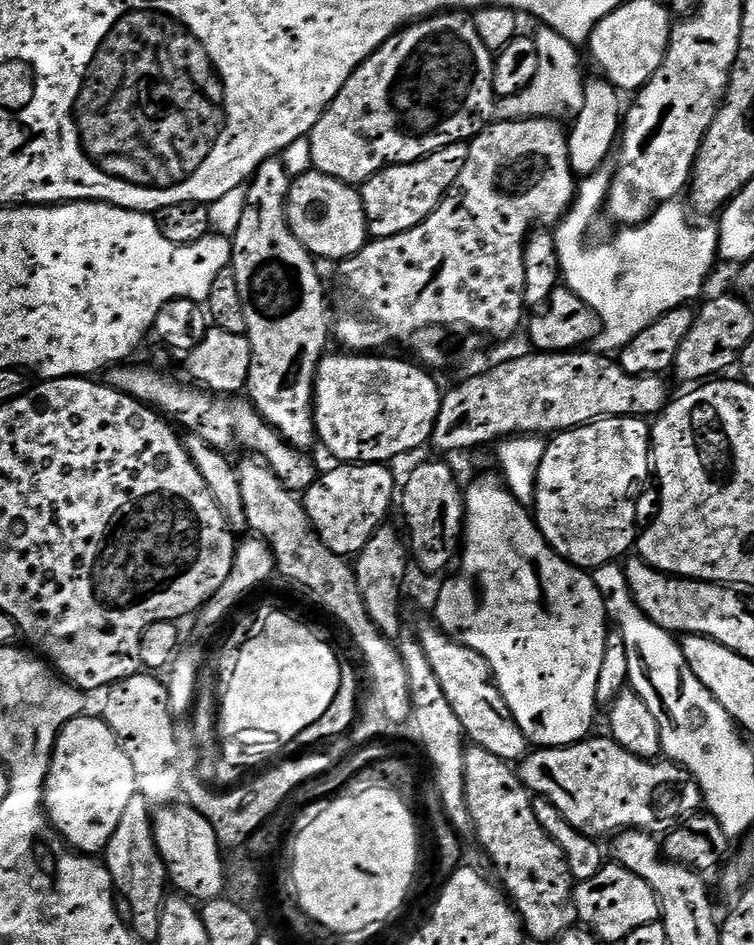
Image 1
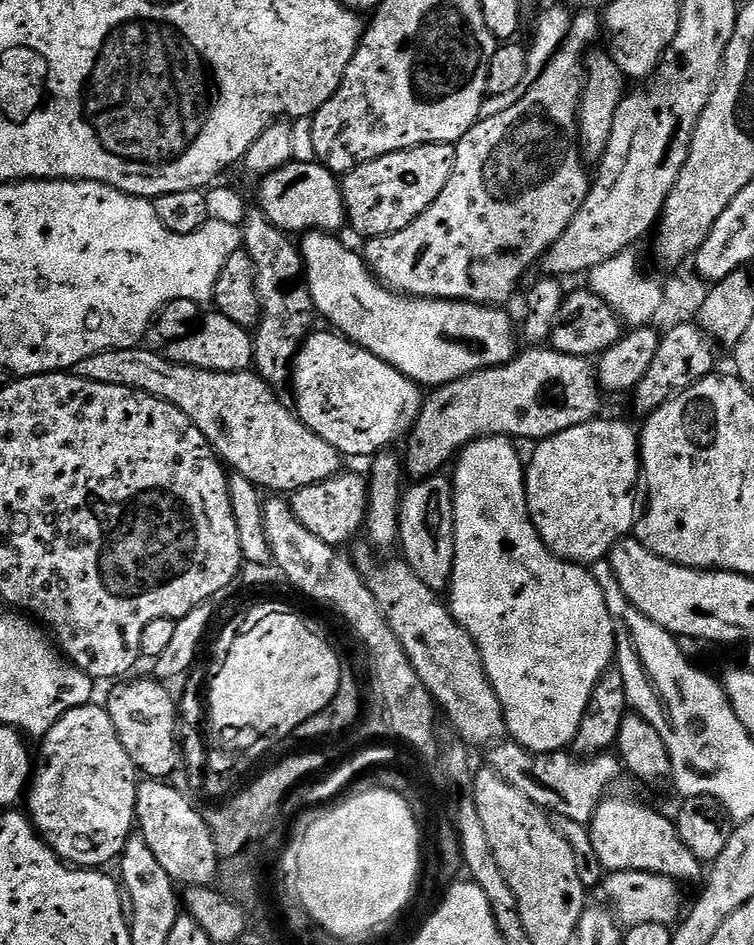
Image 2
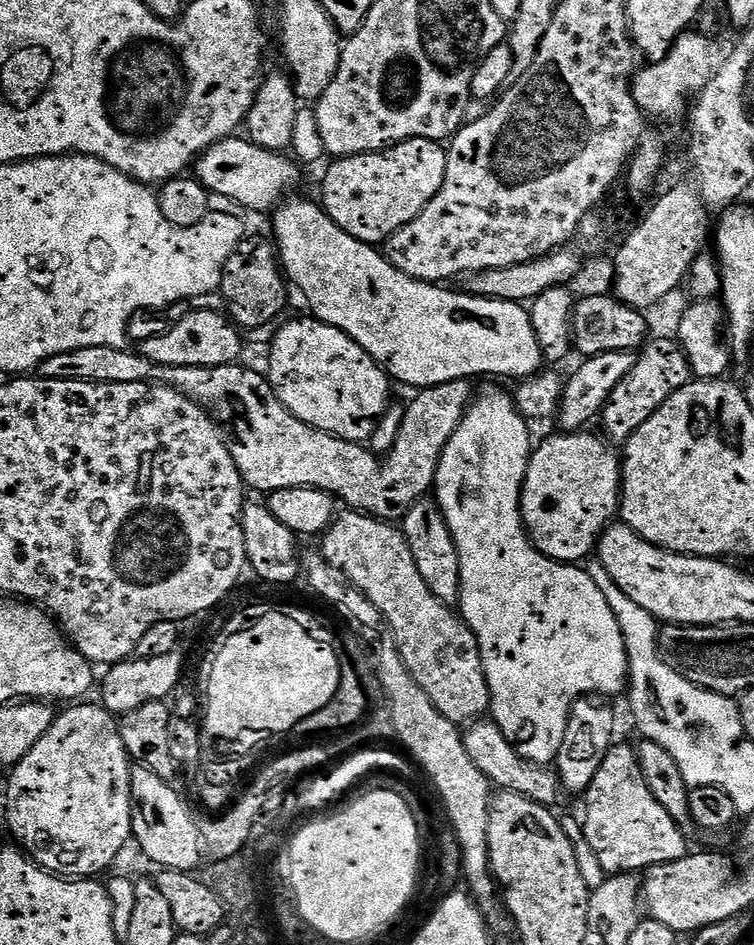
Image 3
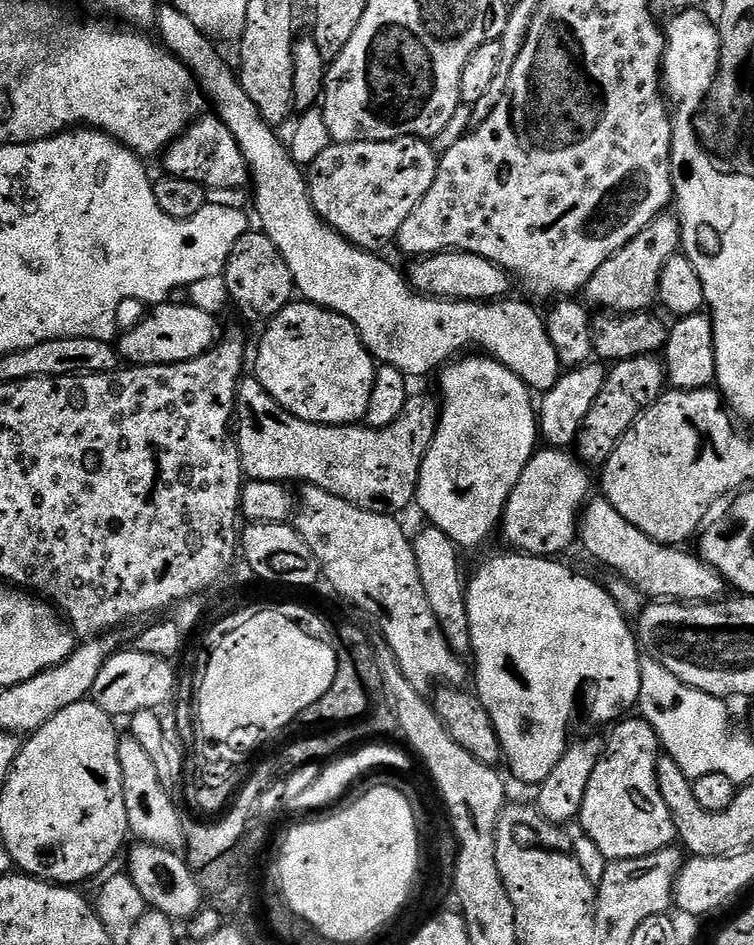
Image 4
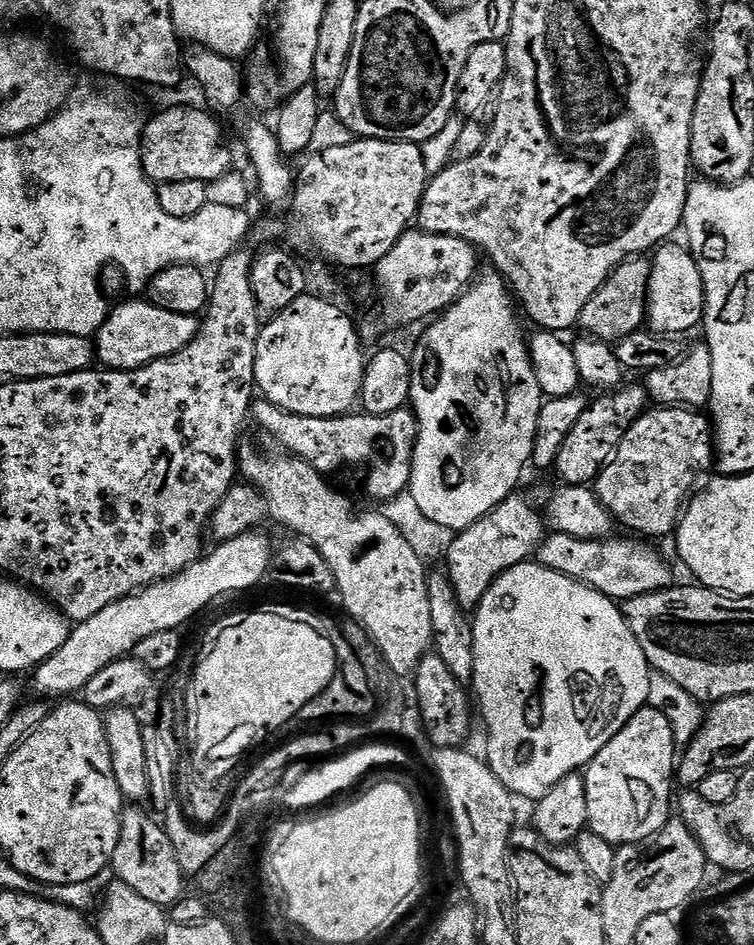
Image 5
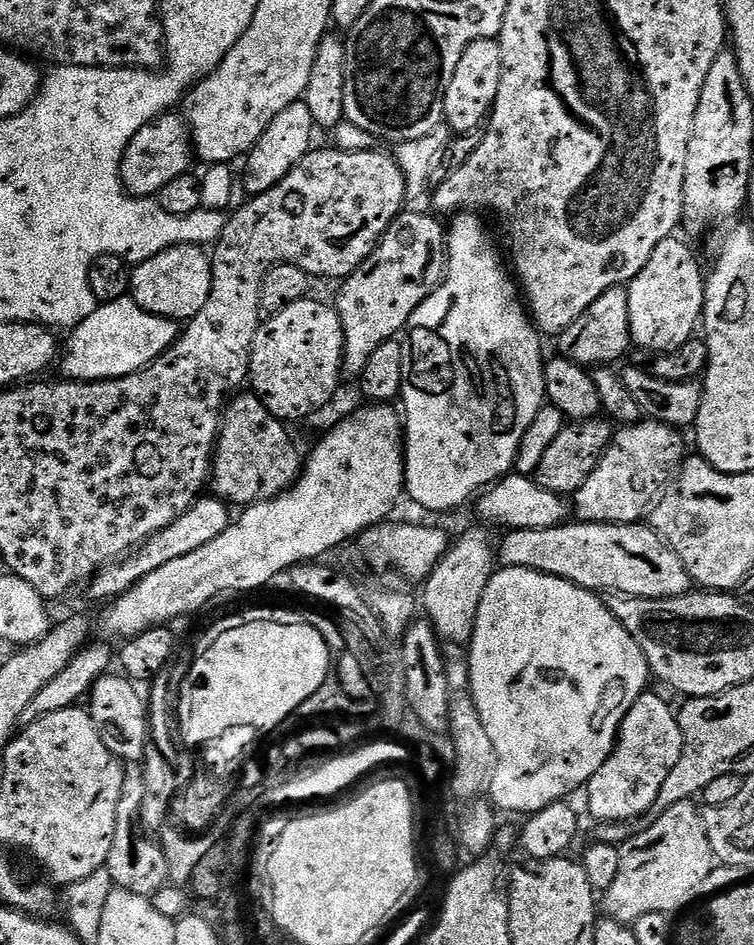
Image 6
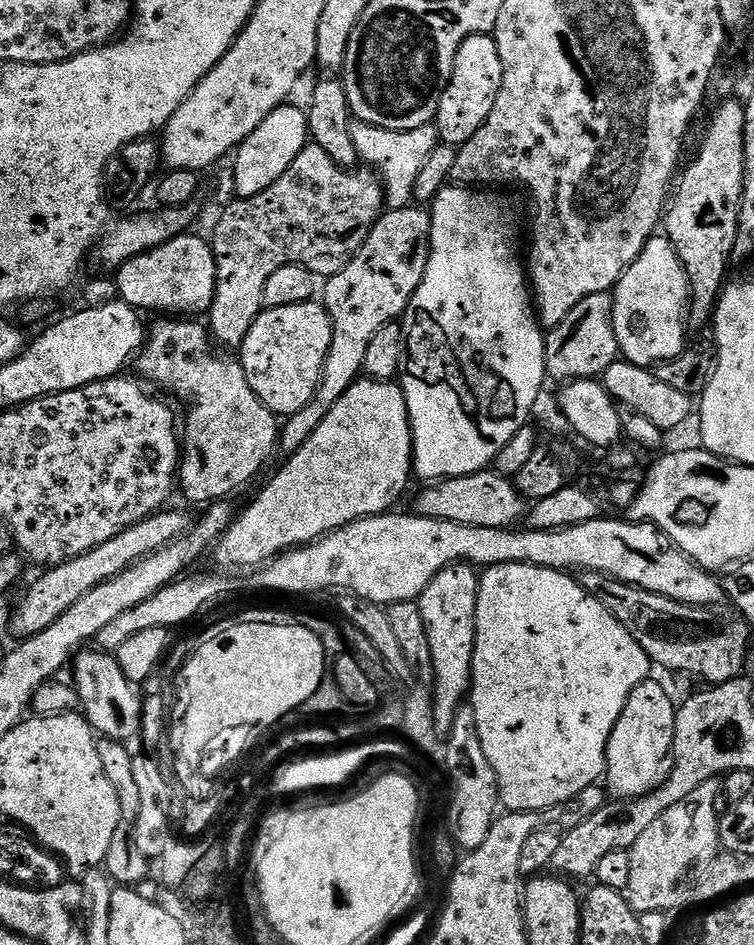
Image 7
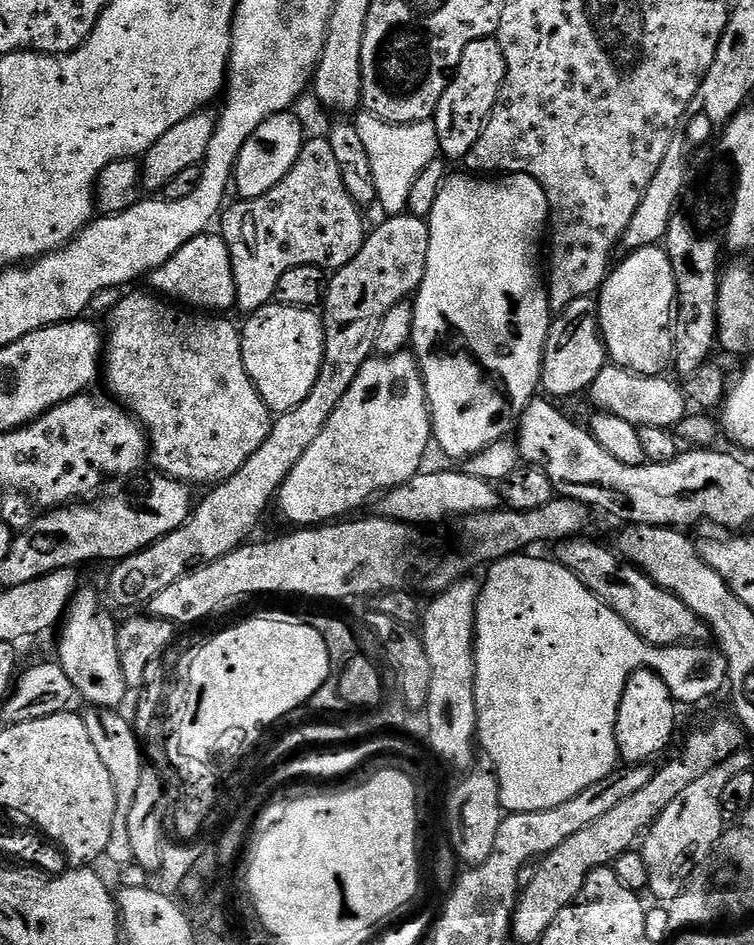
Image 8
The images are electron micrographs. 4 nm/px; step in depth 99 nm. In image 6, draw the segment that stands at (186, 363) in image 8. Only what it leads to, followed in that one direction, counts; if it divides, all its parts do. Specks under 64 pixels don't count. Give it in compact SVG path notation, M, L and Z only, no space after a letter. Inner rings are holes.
M244 394L233 395L224 409L210 473L211 491L232 506L261 504L281 496L299 480L302 471L302 452L300 456L291 434L284 429L285 421L270 414L259 396L240 395Z

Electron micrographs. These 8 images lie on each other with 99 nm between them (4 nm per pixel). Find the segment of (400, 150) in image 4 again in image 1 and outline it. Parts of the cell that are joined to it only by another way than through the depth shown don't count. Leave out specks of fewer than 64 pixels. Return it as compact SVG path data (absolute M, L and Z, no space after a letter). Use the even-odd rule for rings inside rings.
M467 143L451 144L409 164L392 164L359 185L358 191L368 219L369 237L378 240L390 238L418 226L443 202L450 186L458 182L458 174L462 174L467 157Z

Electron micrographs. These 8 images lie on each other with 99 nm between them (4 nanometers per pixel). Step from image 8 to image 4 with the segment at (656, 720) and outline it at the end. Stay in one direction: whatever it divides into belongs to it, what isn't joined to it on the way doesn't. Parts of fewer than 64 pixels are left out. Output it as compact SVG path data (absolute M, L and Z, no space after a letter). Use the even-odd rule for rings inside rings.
M624 718L611 729L612 737L607 738L603 756L597 762L594 772L586 786L585 800L582 802L578 823L594 838L594 846L602 850L609 860L629 860L654 854L663 848L673 847L676 840L676 827L670 818L670 810L666 810L666 801L662 798L662 790L658 790L658 774L656 767L662 755L658 734L643 718L628 720Z

